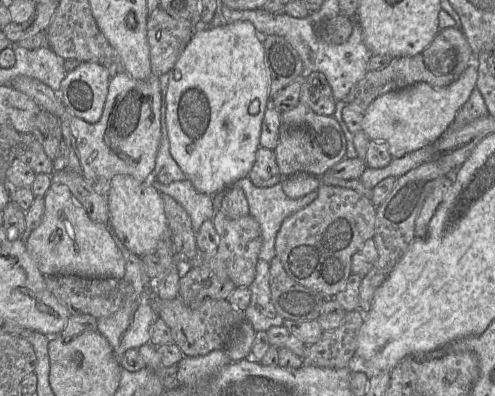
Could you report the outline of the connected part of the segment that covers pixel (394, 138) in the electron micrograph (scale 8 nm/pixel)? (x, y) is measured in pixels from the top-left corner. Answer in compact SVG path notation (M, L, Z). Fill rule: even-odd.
M475 55L474 65L468 66L449 86L434 88L428 83L419 82L377 97L364 112L362 131L370 140L386 143L392 158L401 158L431 145L450 127L457 112L469 99L472 90L476 87L477 69L478 59Z

